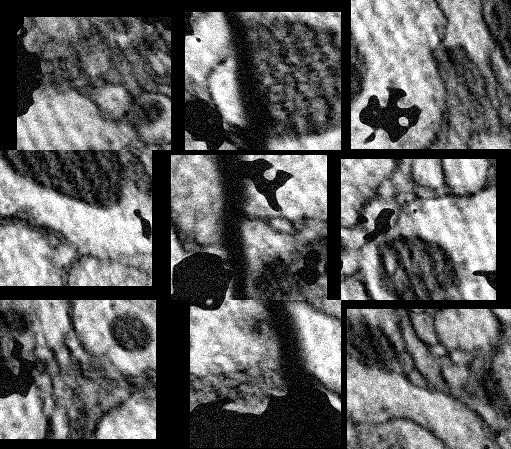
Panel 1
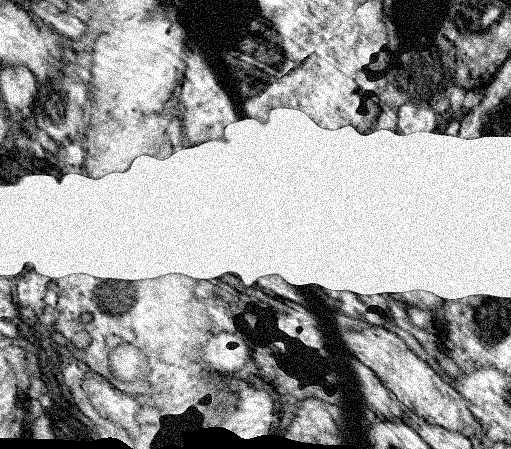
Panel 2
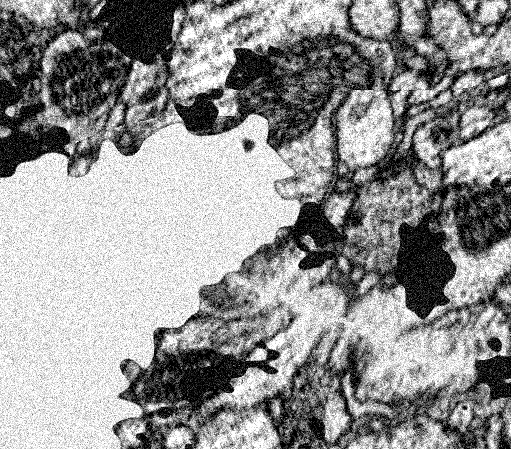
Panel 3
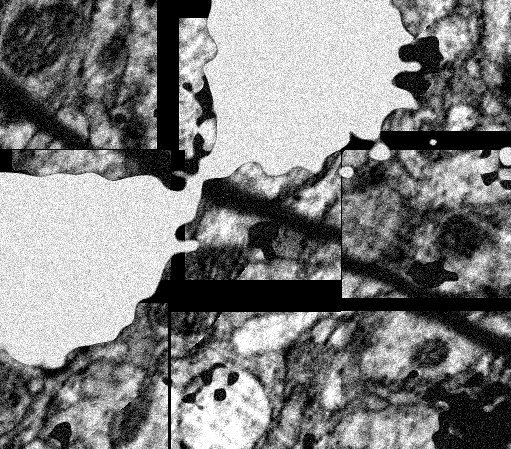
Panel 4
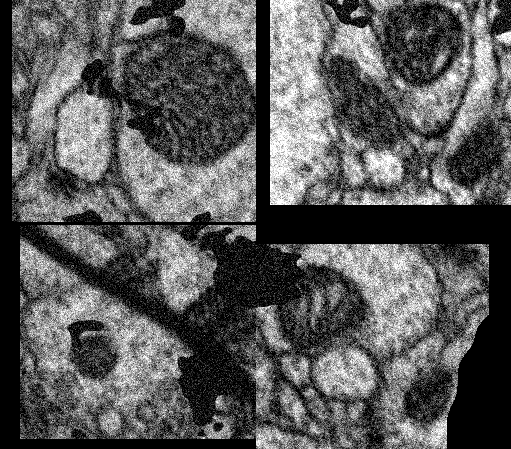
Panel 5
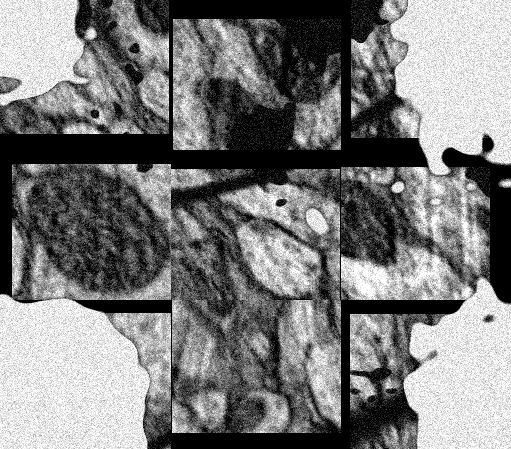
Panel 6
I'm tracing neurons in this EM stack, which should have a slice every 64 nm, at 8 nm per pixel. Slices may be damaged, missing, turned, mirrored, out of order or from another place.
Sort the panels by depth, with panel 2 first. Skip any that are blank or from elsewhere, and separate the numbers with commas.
2, 5, 6, 1, 3, 4

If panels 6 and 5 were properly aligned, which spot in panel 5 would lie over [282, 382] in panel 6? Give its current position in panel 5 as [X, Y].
[29, 127]

